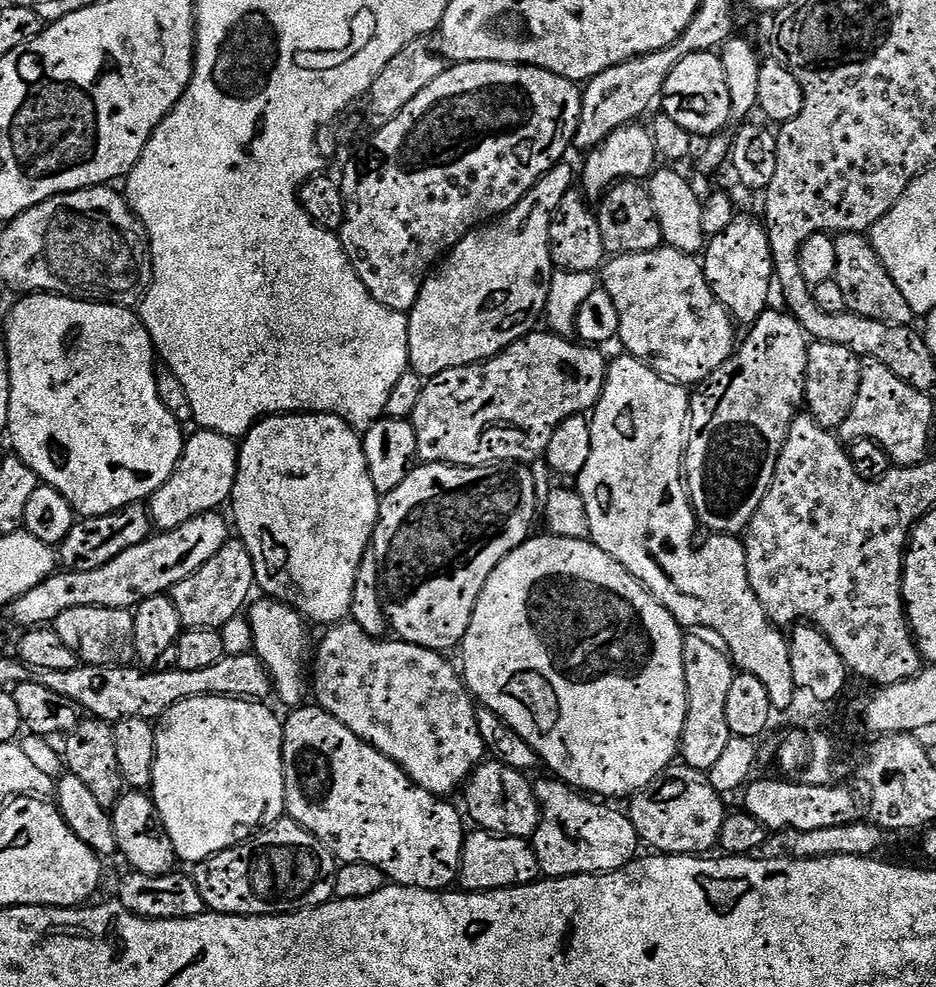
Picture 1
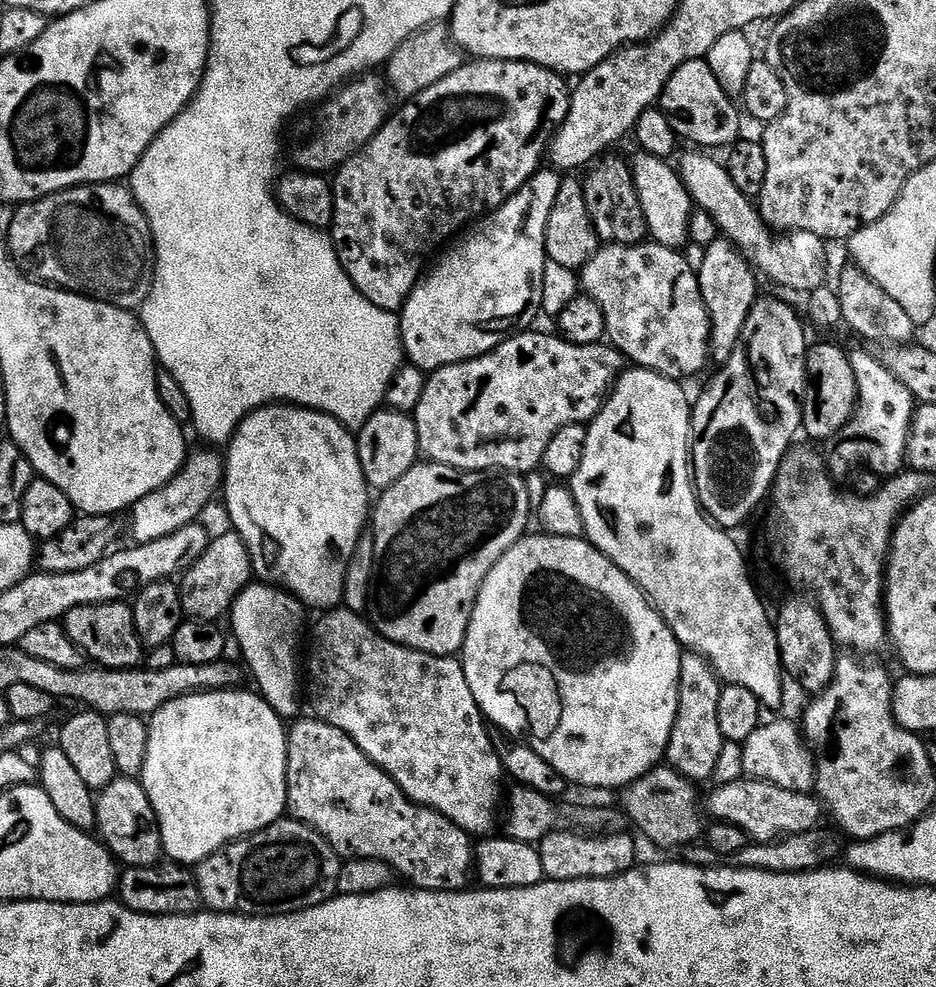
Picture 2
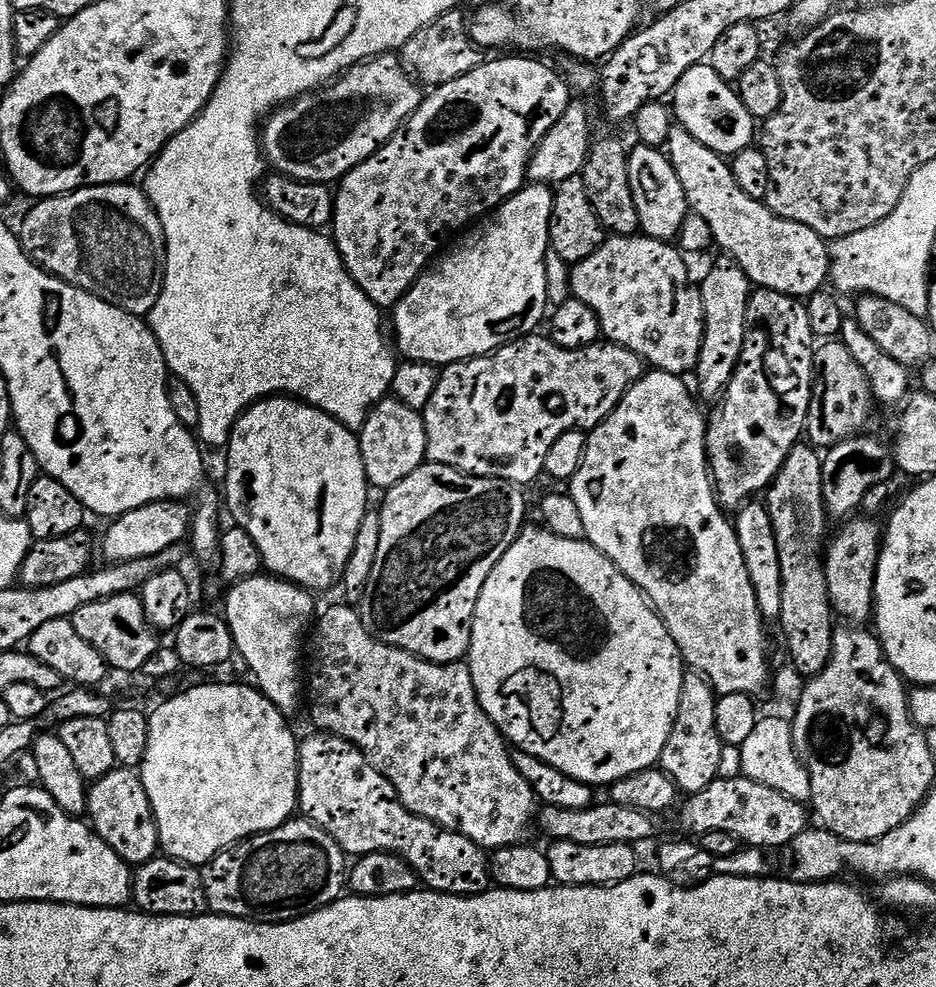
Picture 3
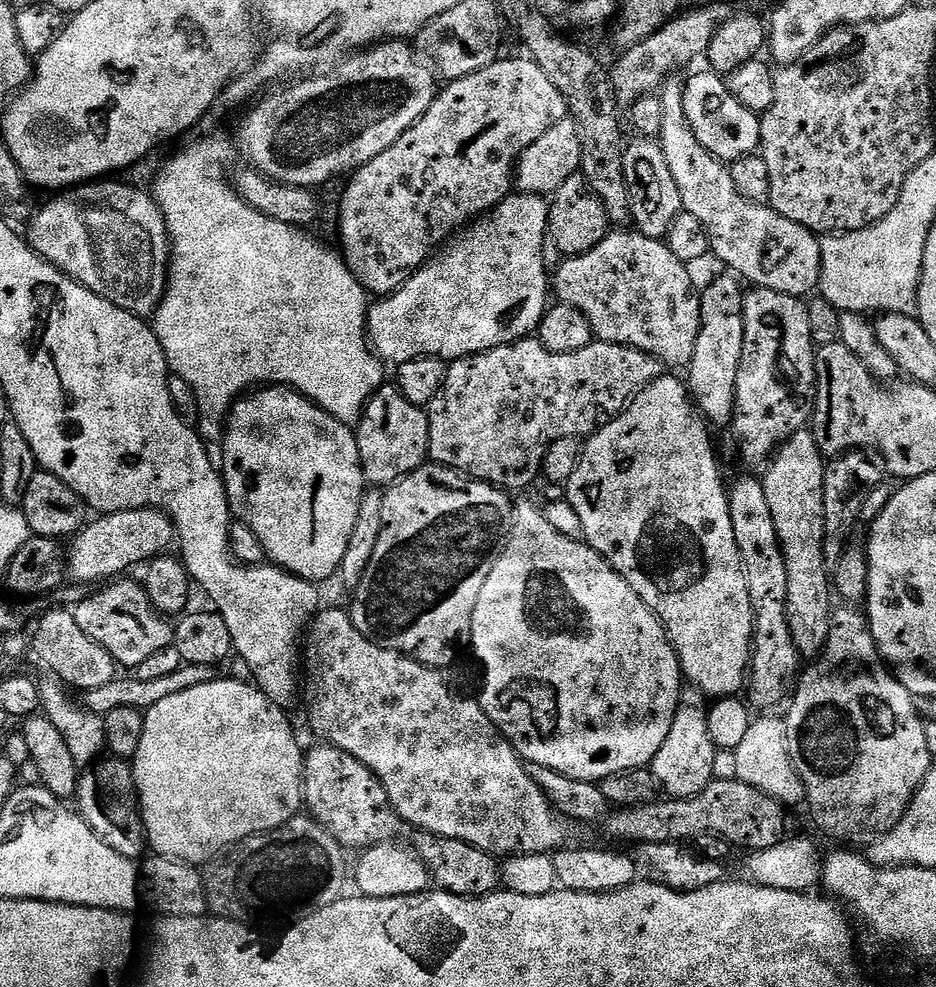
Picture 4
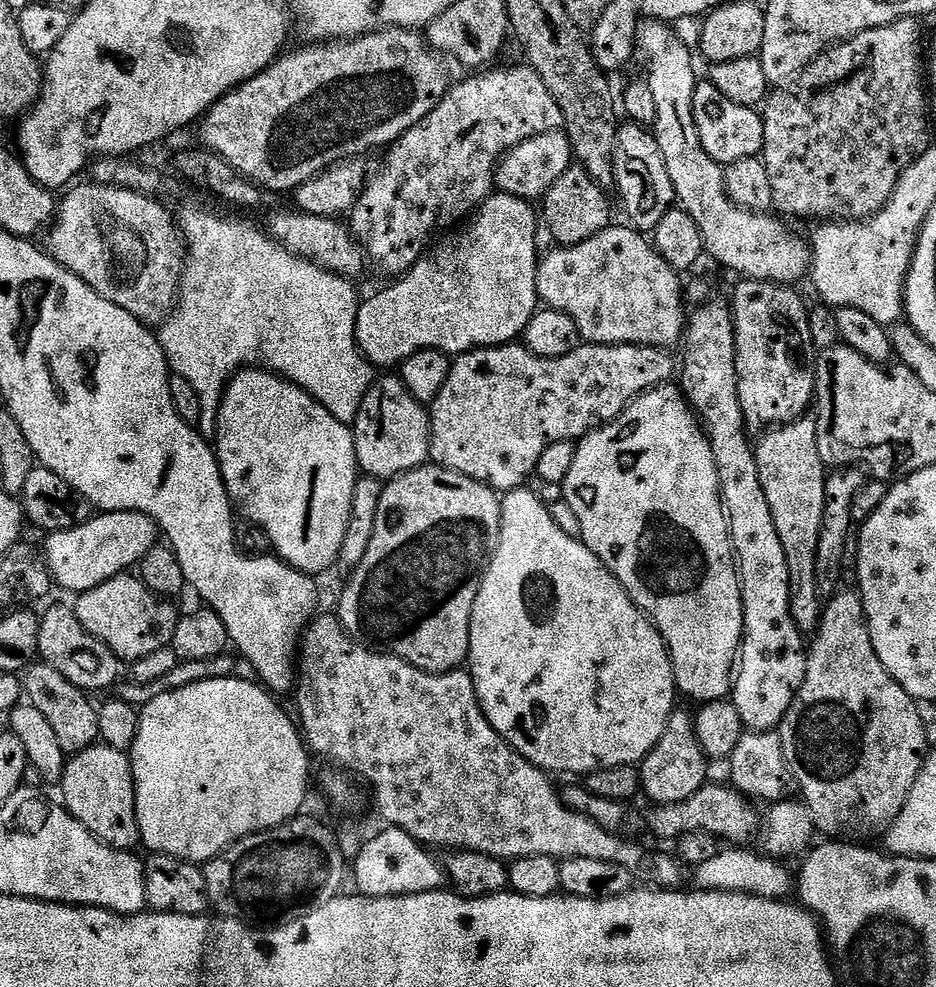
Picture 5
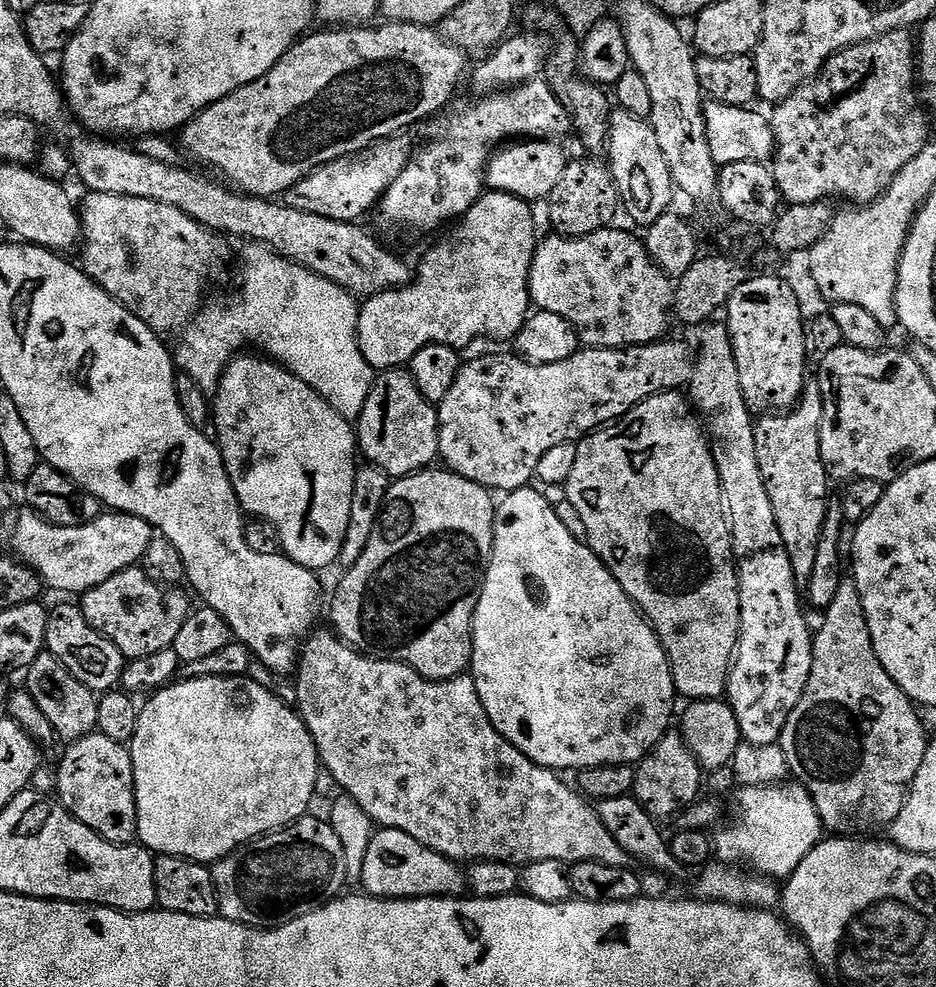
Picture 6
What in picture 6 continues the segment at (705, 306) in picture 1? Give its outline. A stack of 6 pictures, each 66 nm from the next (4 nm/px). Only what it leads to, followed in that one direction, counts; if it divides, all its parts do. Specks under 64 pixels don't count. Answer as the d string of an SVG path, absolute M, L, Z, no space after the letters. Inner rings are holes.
M609 226L598 230L594 234L585 236L557 236L548 234L536 245L536 252L532 255L532 265L528 268L528 295L531 303L541 312L558 314L558 318L566 318L570 326L580 336L581 345L589 348L634 348L637 344L655 344L665 339L672 312L674 284L667 273L663 272L658 265L652 262L652 258L645 248L645 241L638 235L631 236L628 232L619 232L616 226Z

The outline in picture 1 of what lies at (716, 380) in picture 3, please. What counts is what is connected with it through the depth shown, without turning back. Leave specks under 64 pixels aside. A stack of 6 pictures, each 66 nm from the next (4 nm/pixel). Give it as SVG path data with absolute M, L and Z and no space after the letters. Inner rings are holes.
M736 218L723 233L711 237L702 253L702 267L708 289L733 321L741 320L748 326L769 311L768 295L774 292L774 265L768 234L759 219Z

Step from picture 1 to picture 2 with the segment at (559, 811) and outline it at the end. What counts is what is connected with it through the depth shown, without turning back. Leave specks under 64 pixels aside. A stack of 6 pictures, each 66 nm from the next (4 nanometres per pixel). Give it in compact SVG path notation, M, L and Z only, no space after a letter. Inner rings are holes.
M579 830L552 832L538 845L542 858L542 870L550 880L589 880L621 876L637 863L636 844L624 833L616 830L611 834L585 834Z

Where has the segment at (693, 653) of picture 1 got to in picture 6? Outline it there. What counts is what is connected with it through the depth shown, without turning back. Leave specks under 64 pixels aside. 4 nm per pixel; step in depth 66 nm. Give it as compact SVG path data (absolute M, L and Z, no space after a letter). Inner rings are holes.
M669 730L648 751L647 756L635 765L635 769L636 777L631 795L635 796L637 802L654 818L679 817L680 813L692 807L701 795L702 769L679 731Z

